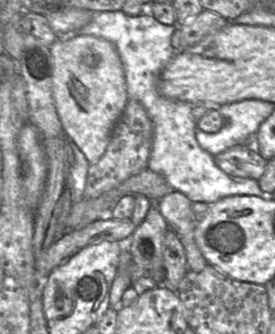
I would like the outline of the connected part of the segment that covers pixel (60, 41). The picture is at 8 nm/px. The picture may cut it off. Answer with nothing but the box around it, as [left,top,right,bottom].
[50,35,129,164]

